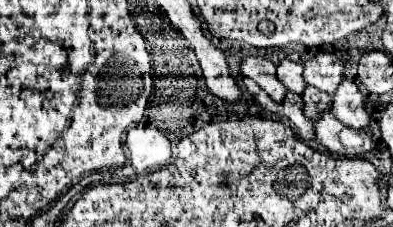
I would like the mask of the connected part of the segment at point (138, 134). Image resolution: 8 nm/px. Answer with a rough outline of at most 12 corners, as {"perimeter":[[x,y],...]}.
{"perimeter":[[134,127],[126,147],[134,169],[170,163],[170,141],[150,127]]}

